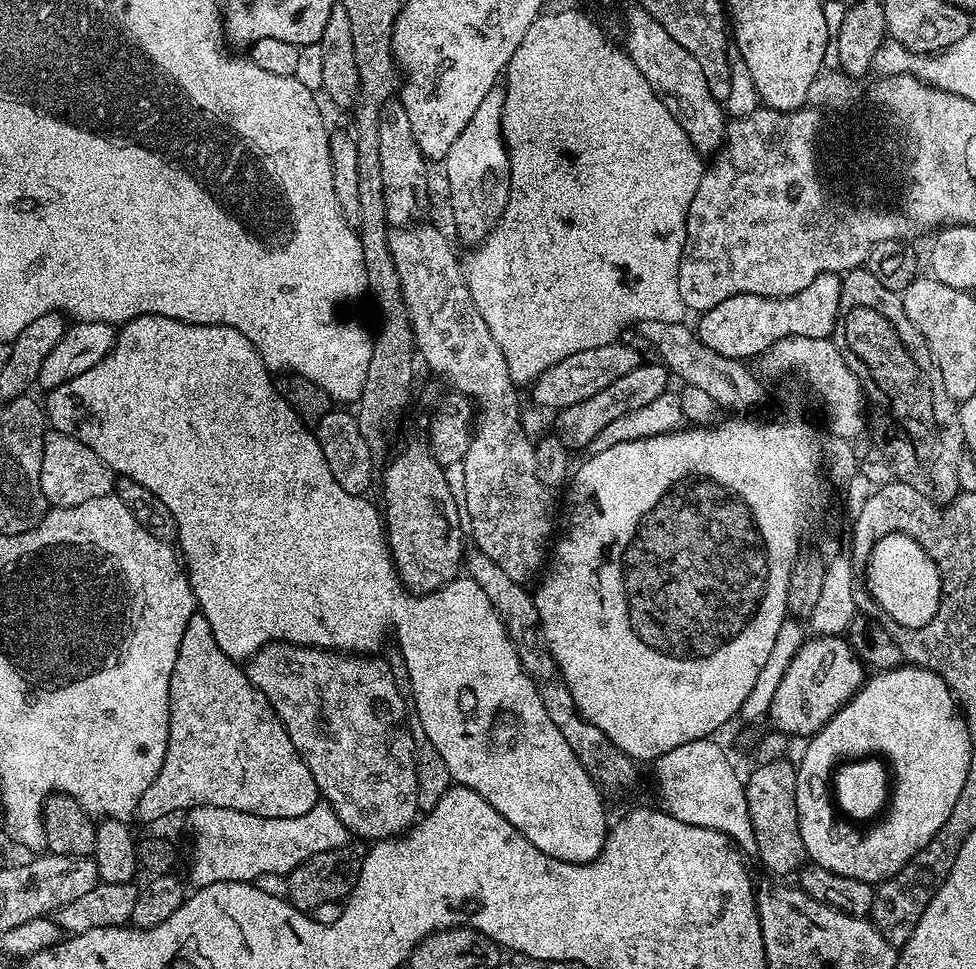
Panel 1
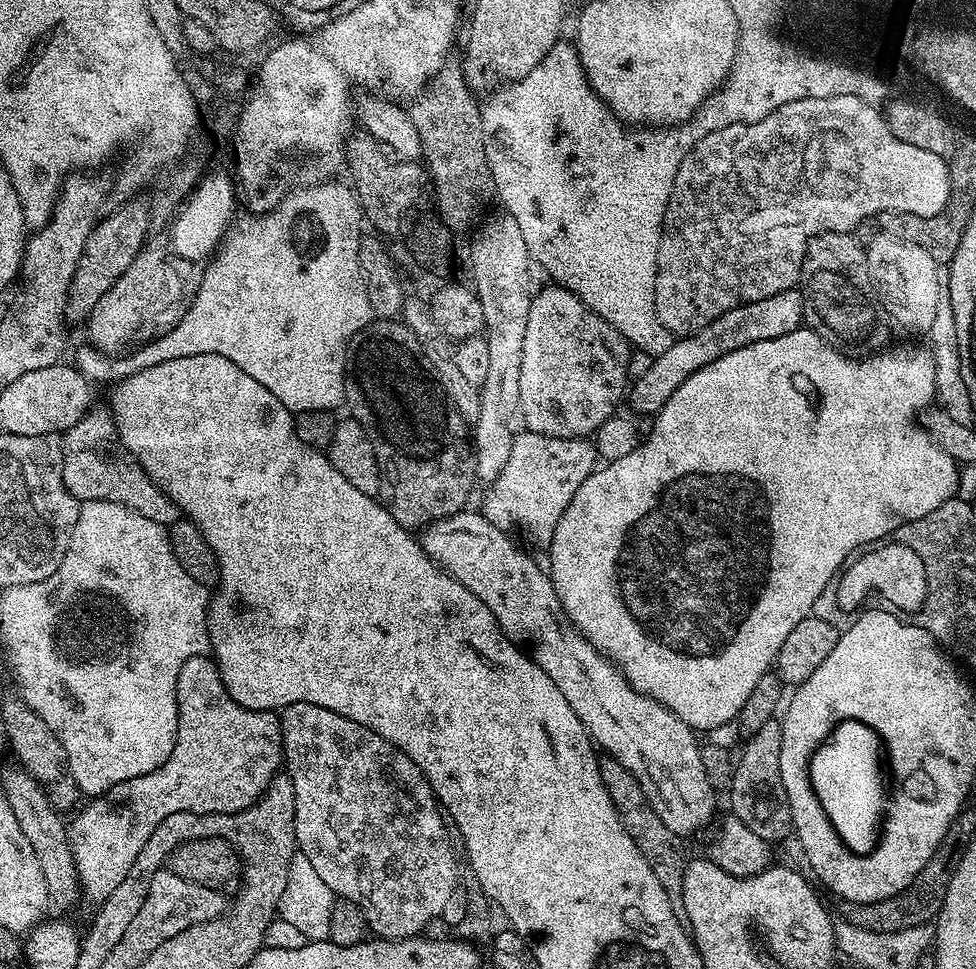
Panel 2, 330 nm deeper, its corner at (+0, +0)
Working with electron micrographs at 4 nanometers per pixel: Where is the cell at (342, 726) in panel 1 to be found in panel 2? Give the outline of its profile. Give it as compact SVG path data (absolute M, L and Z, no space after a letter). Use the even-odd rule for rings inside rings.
M294 702L287 704L279 713L280 733L284 743L283 767L286 775L294 782L294 802L296 803L296 847L299 855L310 858L318 878L330 886L330 890L341 900L349 900L364 911L368 923L369 933L382 940L404 940L407 936L419 936L425 931L424 927L435 916L440 916L444 911L449 911L454 894L454 886L458 879L456 873L456 852L452 849L452 840L448 837L449 825L446 823L445 813L428 784L428 779L410 762L406 754L402 754L386 738L374 734L366 726L354 722L350 718L342 718L342 714L334 714L334 710L326 710L326 706L314 706L310 702Z

